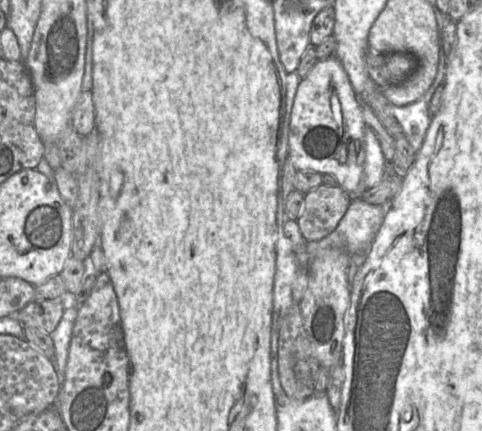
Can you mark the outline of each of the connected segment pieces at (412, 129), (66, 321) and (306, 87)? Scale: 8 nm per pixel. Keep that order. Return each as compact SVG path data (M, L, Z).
M440 51L436 77L430 88L419 100L402 107L392 105L391 103L387 104L387 112L398 121L406 139L416 152L421 149L430 126L432 119L429 113L430 101L436 89L444 84L446 63L447 59L442 58Z
M68 297L67 305L64 308L63 315L57 327L52 331L52 333L49 333L55 348L54 359L60 385L63 384L65 378L69 347L79 307L80 306L76 306L69 302Z
M335 56L320 59L297 87L290 117L288 157L297 171L331 174L346 193L357 199L363 189L366 123L362 103L341 62Z

